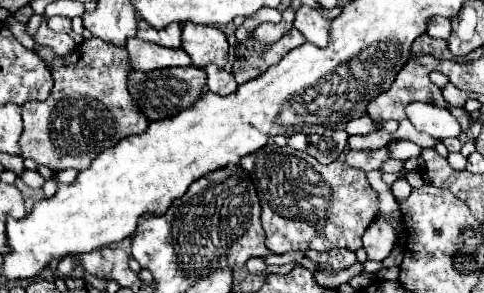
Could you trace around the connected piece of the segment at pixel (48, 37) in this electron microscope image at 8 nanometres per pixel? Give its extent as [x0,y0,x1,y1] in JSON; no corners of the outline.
[34,23,76,55]

